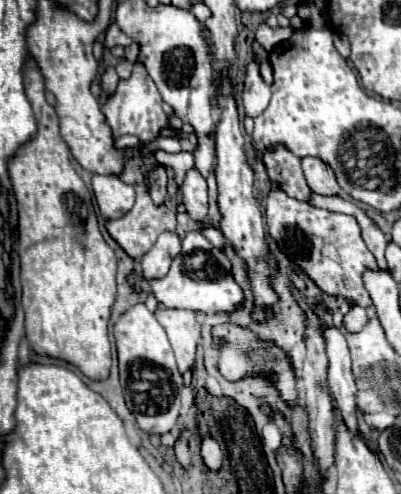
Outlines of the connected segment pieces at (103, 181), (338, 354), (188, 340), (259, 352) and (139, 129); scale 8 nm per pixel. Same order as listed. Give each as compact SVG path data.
M92 175L92 189L104 219L122 217L134 205L134 187L114 175Z
M336 327L324 331L326 351L328 351L328 385L334 397L334 407L340 411L342 421L348 431L358 433L356 417L356 385L350 371L350 351L344 339L344 333Z
M156 309L156 319L166 329L178 361L178 369L180 373L184 373L192 367L200 341L200 325L196 321L196 311Z
M218 325L212 329L212 335L214 335L214 343L218 345L220 349L220 363L218 363L218 369L220 373L230 379L230 381L236 381L240 379L242 375L250 373L250 371L266 371L266 373L274 373L274 379L276 379L276 387L282 395L282 399L288 403L288 405L294 405L296 403L296 381L294 381L294 373L292 373L292 367L288 363L288 357L282 349L278 349L276 345L270 345L270 343L258 343L256 337L248 331L248 329L242 329L238 325Z
M134 63L132 75L128 79L120 79L116 91L110 95L110 99L102 105L106 123L112 127L112 135L120 137L120 135L134 135L140 139L142 145L152 143L154 139L160 137L162 129L170 127L170 117L164 113L162 109L162 97L154 85L154 81L150 79L150 75L146 73L146 67L142 63Z

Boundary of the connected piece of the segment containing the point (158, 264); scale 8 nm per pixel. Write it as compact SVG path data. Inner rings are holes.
M164 231L156 245L146 253L142 259L142 273L144 277L160 277L164 275L164 265L170 267L172 259L180 253L182 241L176 231Z

